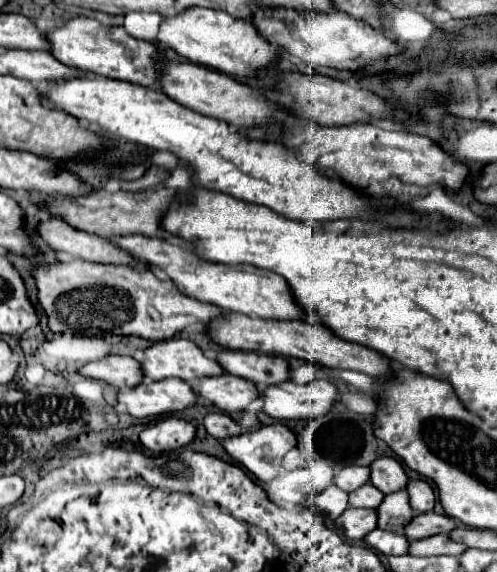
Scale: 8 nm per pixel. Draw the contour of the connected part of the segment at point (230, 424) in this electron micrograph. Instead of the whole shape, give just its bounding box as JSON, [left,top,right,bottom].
[203,414,241,440]

